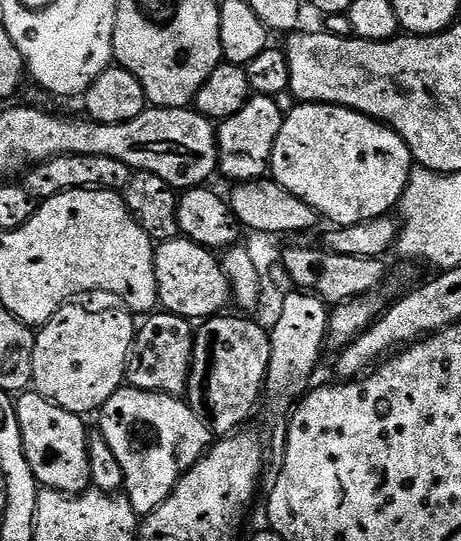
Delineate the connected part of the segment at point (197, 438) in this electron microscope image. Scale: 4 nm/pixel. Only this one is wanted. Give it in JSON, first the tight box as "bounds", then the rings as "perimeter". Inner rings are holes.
{"bounds":[99,387,211,515],"perimeter":[[[122,387],[115,395],[111,395],[111,399],[107,399],[99,411],[100,417],[99,432],[107,447],[111,447],[115,459],[119,459],[119,467],[123,467],[124,496],[128,497],[131,507],[139,515],[155,511],[155,507],[165,502],[181,476],[208,451],[211,444],[211,430],[205,426],[205,420],[180,396],[172,393],[152,393]]]}

